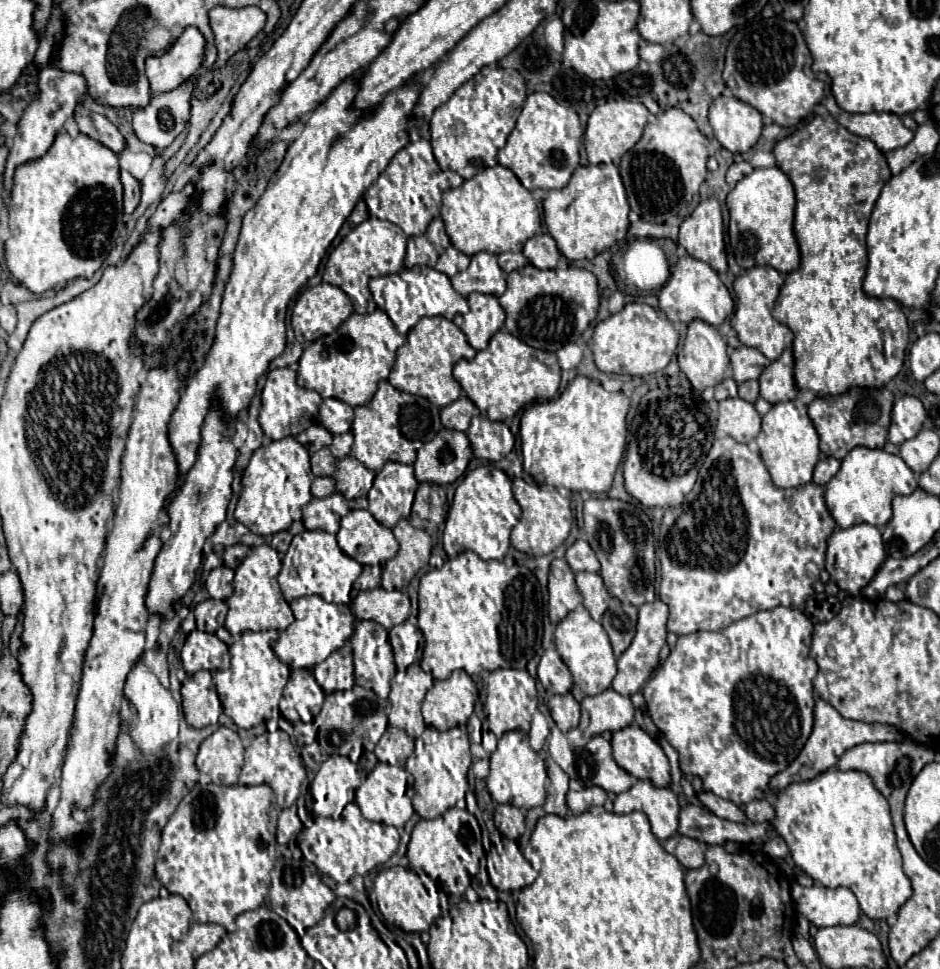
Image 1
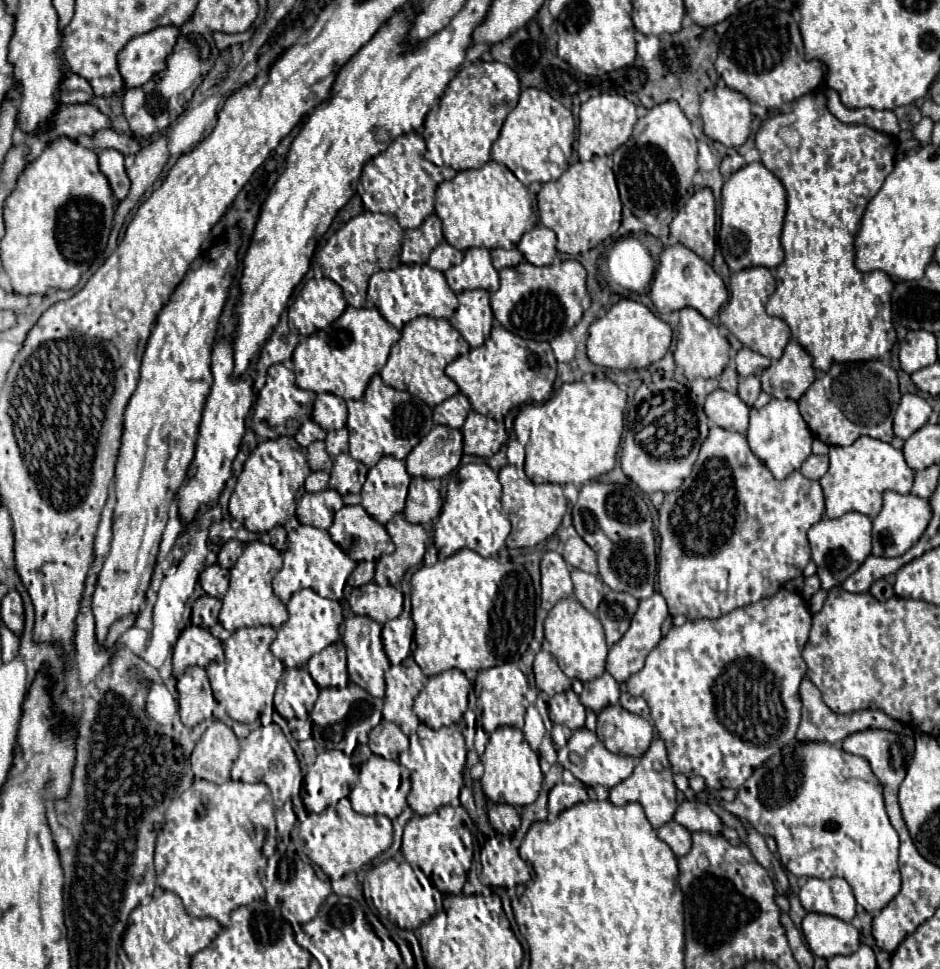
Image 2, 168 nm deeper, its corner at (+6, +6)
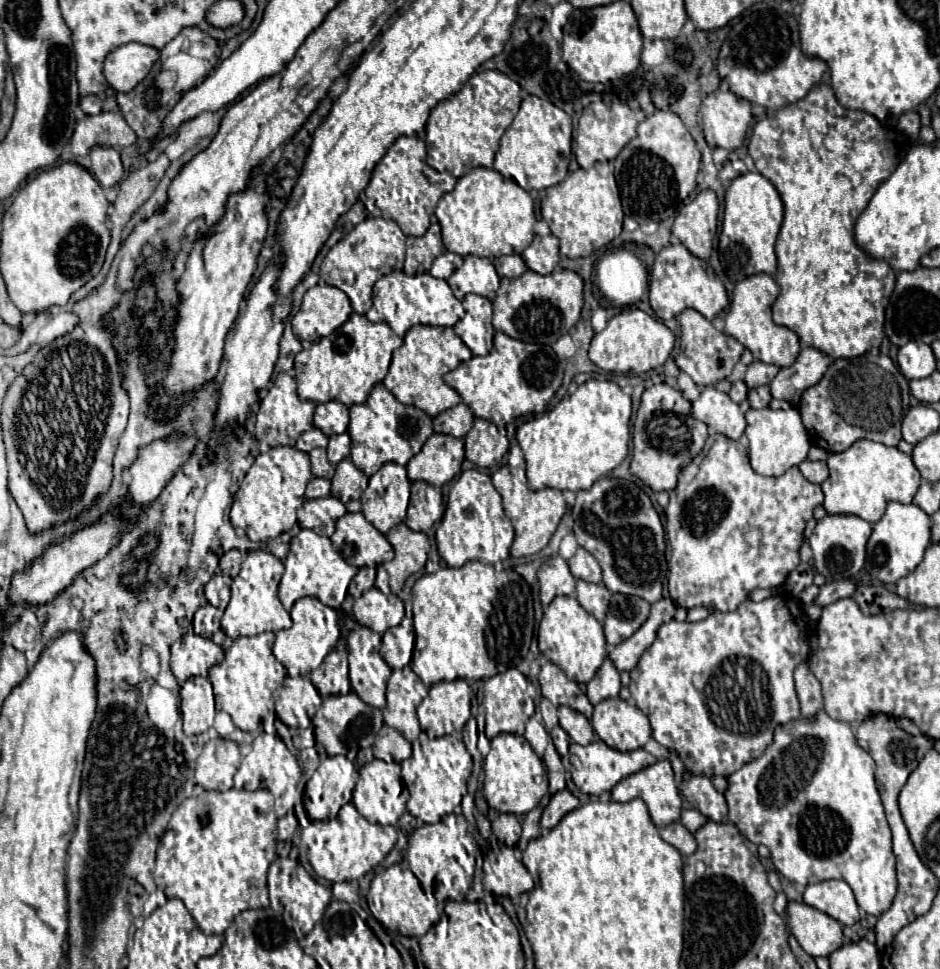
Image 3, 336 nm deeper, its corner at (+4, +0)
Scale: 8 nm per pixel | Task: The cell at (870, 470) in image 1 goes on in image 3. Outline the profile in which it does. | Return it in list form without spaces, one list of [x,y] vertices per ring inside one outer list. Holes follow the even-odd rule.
[[[860,439],[842,453],[828,457],[830,477],[822,483],[824,509],[828,515],[858,515],[868,523],[876,523],[888,501],[912,503],[912,497],[920,485],[920,473],[912,463],[912,457],[896,447],[888,447],[876,441]]]

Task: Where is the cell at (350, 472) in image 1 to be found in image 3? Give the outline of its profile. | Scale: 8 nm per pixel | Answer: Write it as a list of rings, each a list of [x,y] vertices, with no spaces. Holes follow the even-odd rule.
[[[342,459],[336,465],[336,473],[332,477],[332,495],[338,497],[342,503],[348,503],[350,499],[360,499],[362,475],[364,473],[350,459]]]

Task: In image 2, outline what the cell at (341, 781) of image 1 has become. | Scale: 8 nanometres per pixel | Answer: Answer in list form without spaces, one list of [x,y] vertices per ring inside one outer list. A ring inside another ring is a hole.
[[[338,749],[322,751],[304,777],[302,801],[305,808],[320,813],[326,807],[336,805],[340,799],[348,797],[356,779],[358,771],[354,769],[351,757]]]

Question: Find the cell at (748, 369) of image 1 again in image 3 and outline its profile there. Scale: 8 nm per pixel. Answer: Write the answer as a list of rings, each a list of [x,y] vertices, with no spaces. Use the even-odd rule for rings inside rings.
[[[752,361],[746,369],[744,383],[748,385],[748,389],[758,387],[758,385],[768,385],[776,377],[776,373],[778,373],[776,365],[768,365],[768,363],[762,363],[762,361]]]

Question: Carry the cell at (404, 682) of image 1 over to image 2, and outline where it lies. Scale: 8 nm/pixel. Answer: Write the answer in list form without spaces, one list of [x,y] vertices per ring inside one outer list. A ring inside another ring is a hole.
[[[412,657],[404,659],[400,667],[390,667],[384,673],[386,684],[382,718],[396,723],[406,735],[414,733],[420,725],[412,711],[414,699],[424,687],[424,675]]]

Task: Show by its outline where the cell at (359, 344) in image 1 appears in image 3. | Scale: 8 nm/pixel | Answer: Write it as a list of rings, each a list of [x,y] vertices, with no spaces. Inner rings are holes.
[[[352,313],[332,335],[322,337],[310,349],[296,355],[294,377],[298,381],[298,395],[316,403],[336,399],[348,407],[364,403],[370,389],[386,377],[392,351],[400,345],[402,339],[386,323],[372,323],[364,315]]]

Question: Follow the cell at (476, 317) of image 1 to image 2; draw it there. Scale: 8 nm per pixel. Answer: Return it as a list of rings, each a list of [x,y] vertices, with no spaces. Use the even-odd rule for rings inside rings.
[[[484,289],[462,291],[458,293],[460,307],[450,317],[452,327],[470,343],[470,347],[480,347],[492,329],[492,307],[490,307],[490,293]]]

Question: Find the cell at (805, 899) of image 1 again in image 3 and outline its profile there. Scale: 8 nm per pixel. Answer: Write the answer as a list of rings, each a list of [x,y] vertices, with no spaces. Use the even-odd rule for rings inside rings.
[[[830,879],[808,885],[804,891],[804,903],[834,917],[840,925],[854,925],[860,919],[854,893],[846,881]]]

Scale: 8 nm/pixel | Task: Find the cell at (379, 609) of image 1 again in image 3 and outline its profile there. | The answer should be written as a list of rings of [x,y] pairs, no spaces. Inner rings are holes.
[[[376,587],[354,601],[354,617],[360,625],[384,633],[396,627],[405,615],[404,603],[396,595],[384,595]]]

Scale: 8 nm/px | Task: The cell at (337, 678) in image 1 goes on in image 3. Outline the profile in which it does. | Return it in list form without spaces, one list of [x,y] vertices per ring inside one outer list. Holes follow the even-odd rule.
[[[340,643],[336,649],[332,649],[328,653],[326,661],[322,661],[322,665],[318,669],[314,669],[310,675],[311,682],[318,689],[318,693],[322,697],[348,694],[351,691],[351,685],[348,656],[344,643]]]

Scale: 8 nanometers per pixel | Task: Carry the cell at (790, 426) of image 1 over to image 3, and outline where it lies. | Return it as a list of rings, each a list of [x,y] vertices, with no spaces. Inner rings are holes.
[[[796,407],[784,411],[784,409],[750,409],[746,413],[746,437],[750,441],[748,445],[748,455],[750,455],[750,465],[756,473],[766,475],[766,477],[780,477],[784,475],[790,467],[800,465],[810,449],[808,433],[802,425],[800,413]]]

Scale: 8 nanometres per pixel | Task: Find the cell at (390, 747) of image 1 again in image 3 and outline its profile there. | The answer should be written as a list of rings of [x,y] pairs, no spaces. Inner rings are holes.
[[[382,725],[372,747],[374,757],[382,761],[400,763],[412,755],[412,745],[388,725]]]

